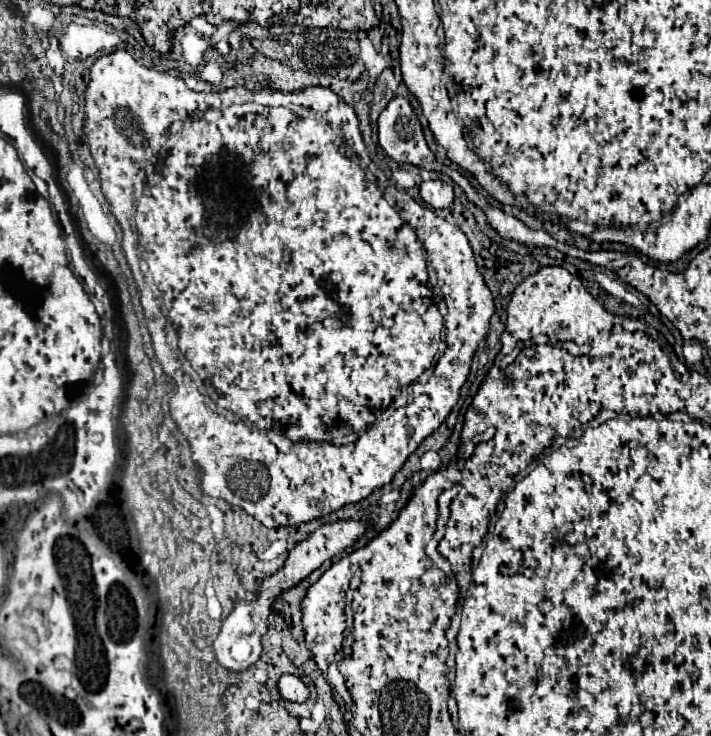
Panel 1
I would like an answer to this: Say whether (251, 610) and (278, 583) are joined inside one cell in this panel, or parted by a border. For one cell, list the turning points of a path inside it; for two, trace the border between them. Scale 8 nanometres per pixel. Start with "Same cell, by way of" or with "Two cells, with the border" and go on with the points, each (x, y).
Same cell, by way of (262, 599)

